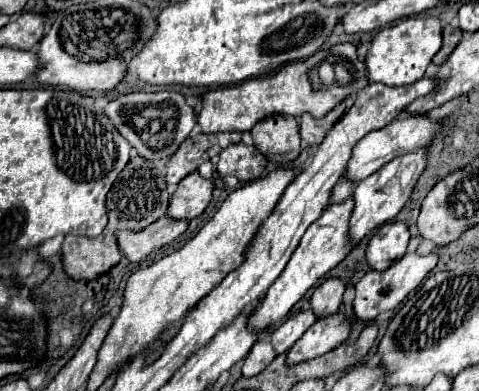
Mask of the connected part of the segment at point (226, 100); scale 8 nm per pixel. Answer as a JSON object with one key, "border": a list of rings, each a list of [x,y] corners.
{"border":[[[338,43],[326,51],[318,51],[312,57],[288,63],[280,67],[274,75],[258,77],[258,79],[248,79],[236,87],[226,87],[226,89],[216,89],[208,91],[202,95],[202,109],[198,113],[198,125],[202,127],[202,133],[220,133],[220,131],[250,131],[258,121],[272,117],[272,115],[292,115],[300,117],[302,113],[310,113],[312,117],[322,117],[334,105],[344,101],[350,93],[358,93],[362,87],[368,85],[368,77],[364,71],[364,63],[356,55],[356,47],[352,43]]]}

